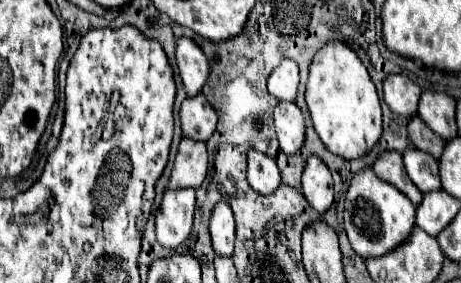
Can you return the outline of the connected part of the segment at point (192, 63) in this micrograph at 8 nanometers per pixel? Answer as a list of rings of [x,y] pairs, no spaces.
[[[181,37],[177,41],[177,67],[187,95],[197,95],[209,77],[209,63],[205,53],[193,39]]]

